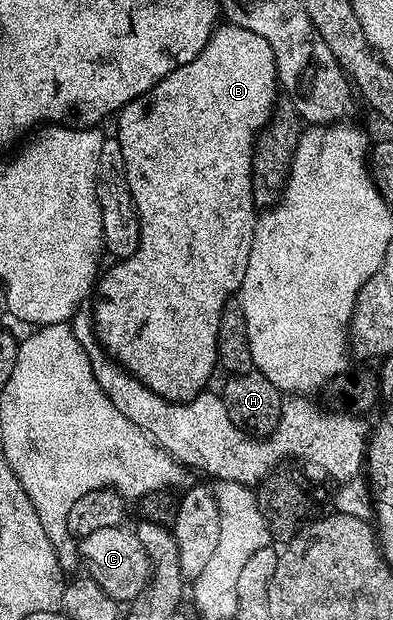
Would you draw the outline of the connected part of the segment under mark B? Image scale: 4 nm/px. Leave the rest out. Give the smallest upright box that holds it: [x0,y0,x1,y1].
[90,24,278,402]

